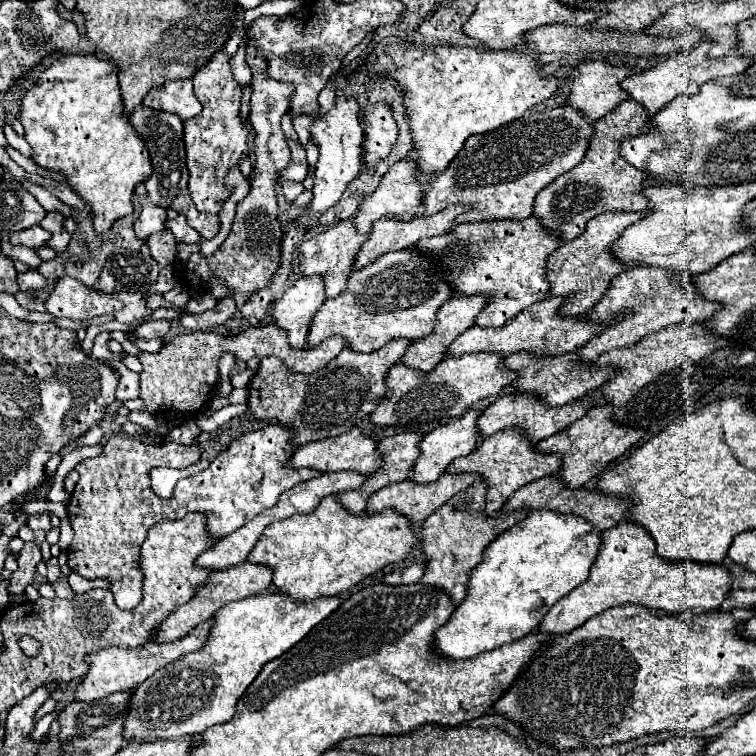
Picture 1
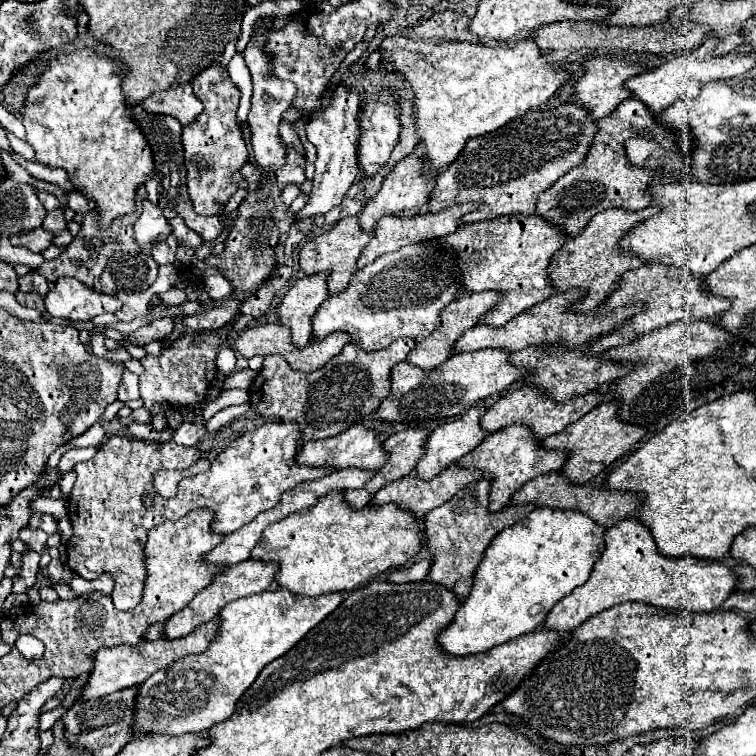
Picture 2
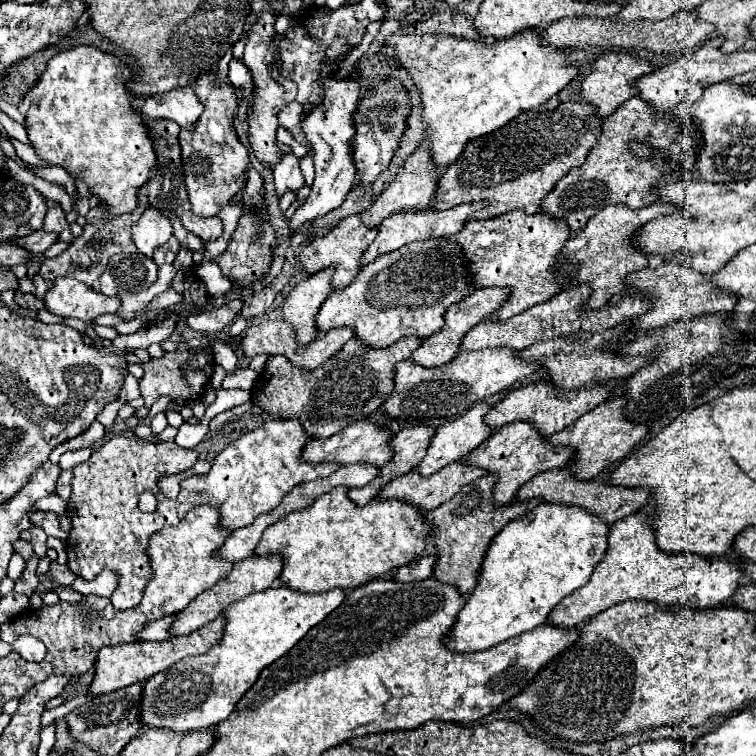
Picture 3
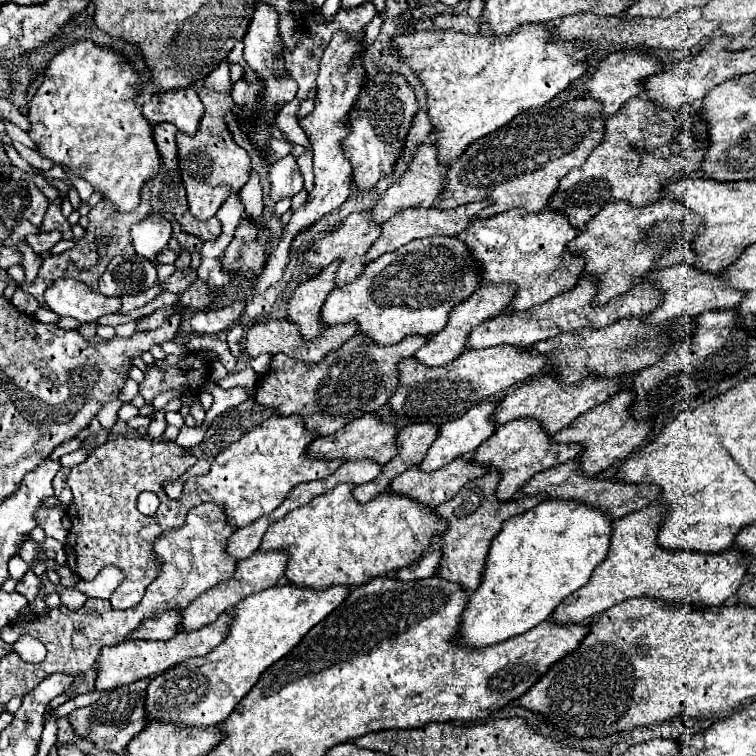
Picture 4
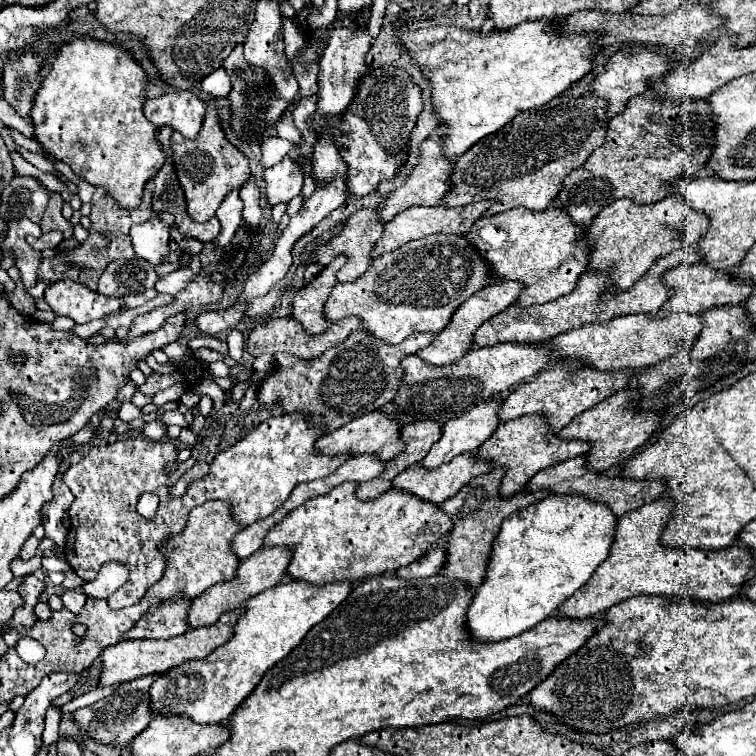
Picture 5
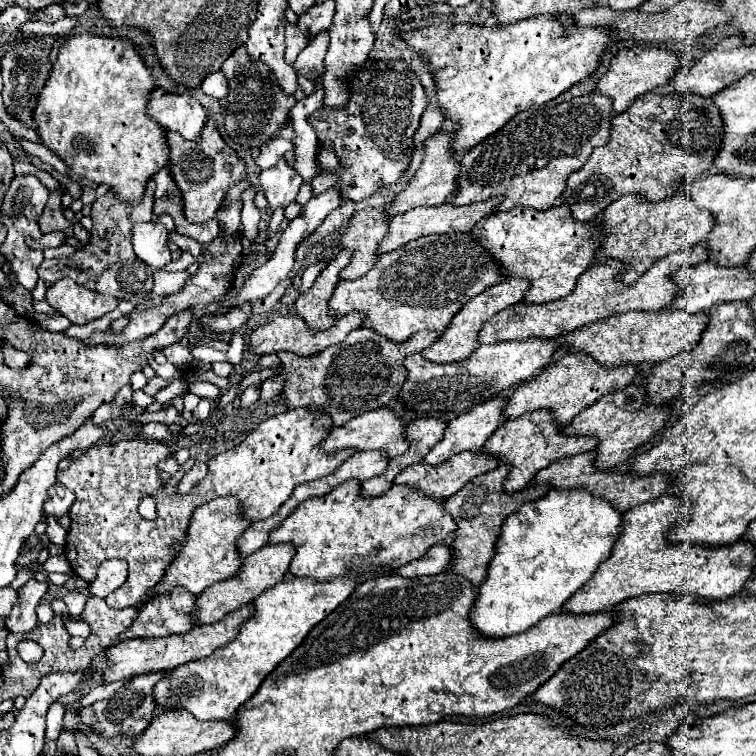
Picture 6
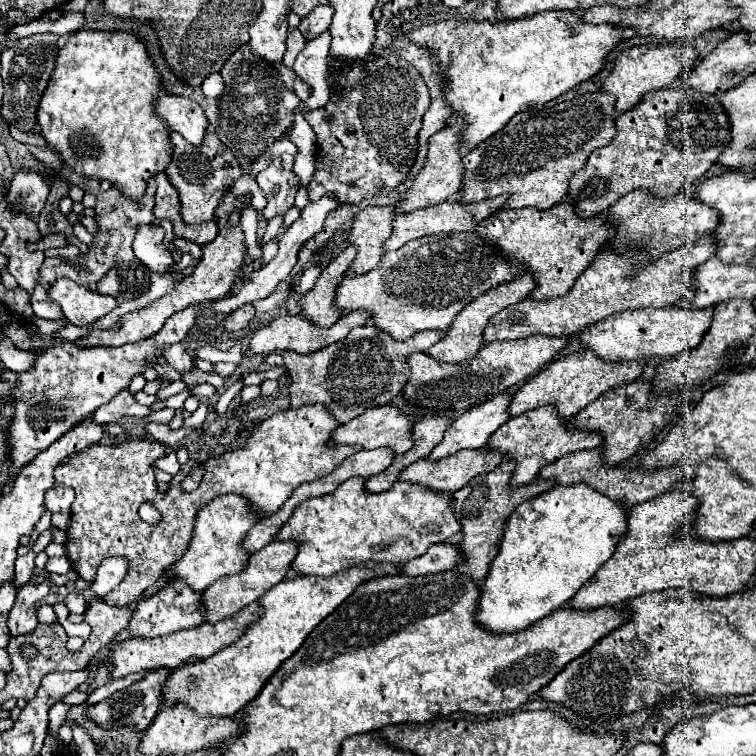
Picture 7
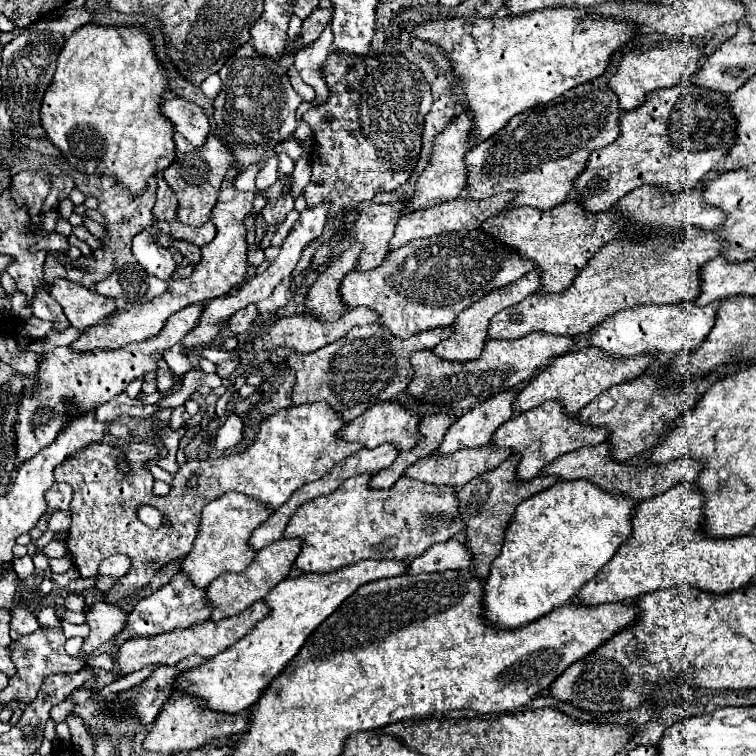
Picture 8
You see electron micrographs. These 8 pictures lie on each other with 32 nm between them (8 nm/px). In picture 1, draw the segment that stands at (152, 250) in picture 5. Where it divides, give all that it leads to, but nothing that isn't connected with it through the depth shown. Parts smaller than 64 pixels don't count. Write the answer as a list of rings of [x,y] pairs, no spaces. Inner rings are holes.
[[[142,196],[140,198],[140,206],[142,206],[142,212],[138,216],[138,220],[134,222],[134,232],[136,232],[136,238],[146,242],[152,234],[156,232],[166,232],[168,228],[164,226],[166,222],[166,210],[164,208],[158,208],[154,206],[148,196]]]

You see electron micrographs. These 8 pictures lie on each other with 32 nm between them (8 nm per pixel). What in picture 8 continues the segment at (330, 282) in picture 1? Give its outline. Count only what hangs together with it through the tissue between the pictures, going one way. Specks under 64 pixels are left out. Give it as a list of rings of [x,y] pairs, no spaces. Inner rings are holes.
[[[408,200],[394,204],[370,204],[360,210],[356,220],[356,240],[364,244],[364,250],[358,258],[356,270],[366,272],[384,262],[388,256],[388,244],[394,236],[396,222],[400,216],[408,214]]]

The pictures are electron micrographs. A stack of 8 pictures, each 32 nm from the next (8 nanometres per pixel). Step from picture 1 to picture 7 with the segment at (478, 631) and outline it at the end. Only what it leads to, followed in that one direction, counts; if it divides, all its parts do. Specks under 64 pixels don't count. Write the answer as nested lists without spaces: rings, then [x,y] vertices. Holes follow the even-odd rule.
[[[584,482],[570,486],[556,484],[552,490],[544,492],[544,496],[536,496],[520,504],[504,528],[500,552],[492,560],[490,572],[482,586],[482,598],[478,602],[476,614],[480,626],[498,634],[520,632],[564,606],[580,590],[580,586],[586,584],[596,574],[596,570],[612,558],[616,544],[628,532],[626,522],[628,508],[624,504],[618,504],[618,500],[594,492],[594,488]]]

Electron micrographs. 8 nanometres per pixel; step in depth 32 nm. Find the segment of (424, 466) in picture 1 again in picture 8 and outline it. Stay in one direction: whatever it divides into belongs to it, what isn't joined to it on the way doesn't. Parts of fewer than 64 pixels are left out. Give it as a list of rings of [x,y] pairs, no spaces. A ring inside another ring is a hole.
[[[506,390],[496,394],[494,398],[482,402],[480,406],[472,408],[464,416],[460,416],[446,432],[444,442],[436,450],[436,454],[452,454],[460,448],[476,448],[484,446],[492,440],[494,432],[510,420],[512,404],[516,400],[516,390]]]

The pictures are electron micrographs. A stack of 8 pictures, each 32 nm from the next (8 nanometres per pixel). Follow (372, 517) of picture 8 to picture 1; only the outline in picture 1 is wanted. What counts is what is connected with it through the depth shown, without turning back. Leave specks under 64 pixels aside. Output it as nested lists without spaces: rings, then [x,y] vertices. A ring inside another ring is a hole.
[[[330,494],[310,514],[296,514],[282,522],[272,522],[270,526],[266,526],[264,534],[256,542],[254,550],[250,552],[248,562],[274,568],[272,584],[280,592],[290,594],[294,600],[304,602],[304,600],[316,600],[320,596],[342,594],[356,588],[362,580],[382,572],[386,566],[404,562],[416,550],[416,544],[418,538],[414,526],[406,516],[392,512],[392,508],[386,508],[384,512],[376,512],[376,514],[366,514],[366,512],[350,514],[346,508],[342,508],[338,496]]]

